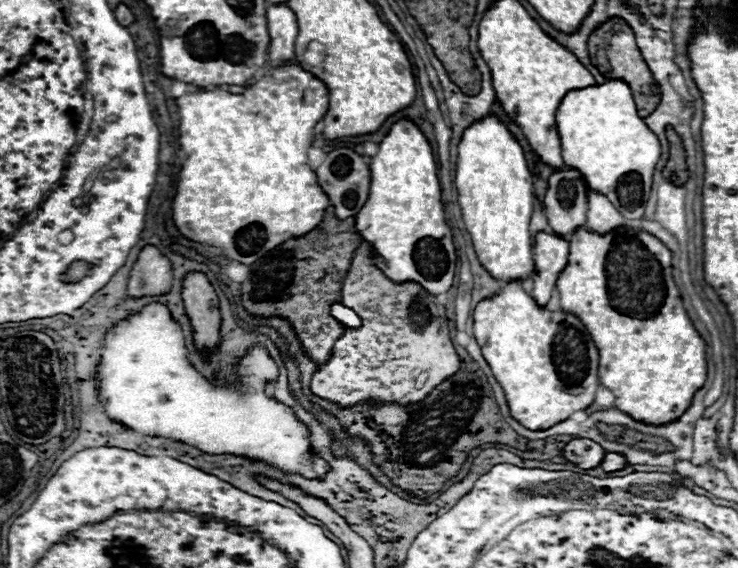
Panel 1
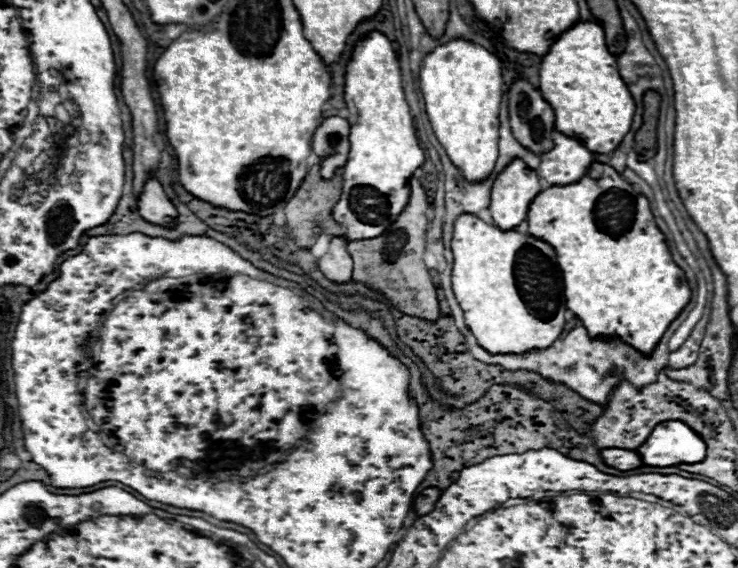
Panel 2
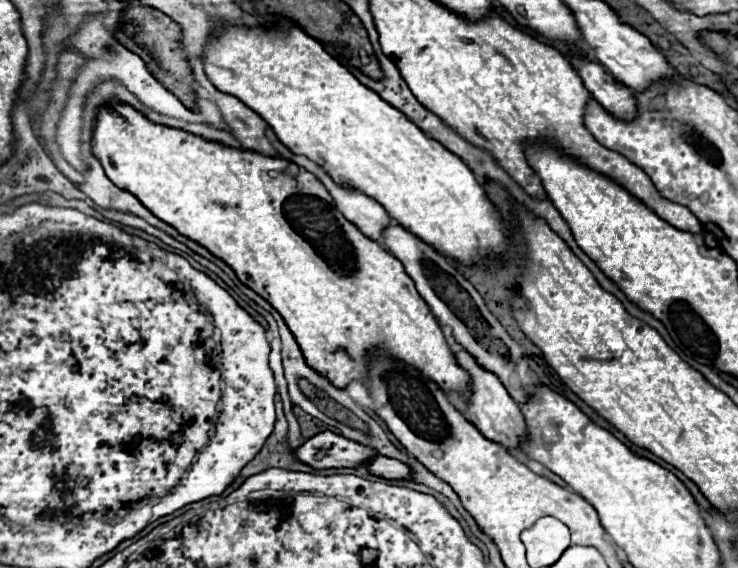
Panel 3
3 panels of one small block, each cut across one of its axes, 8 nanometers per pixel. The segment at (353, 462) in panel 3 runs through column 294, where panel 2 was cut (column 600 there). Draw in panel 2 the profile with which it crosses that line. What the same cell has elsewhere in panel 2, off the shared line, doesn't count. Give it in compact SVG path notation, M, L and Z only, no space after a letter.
M602 448L600 458L604 458L604 462L616 470L634 470L642 466L638 452L624 448Z

